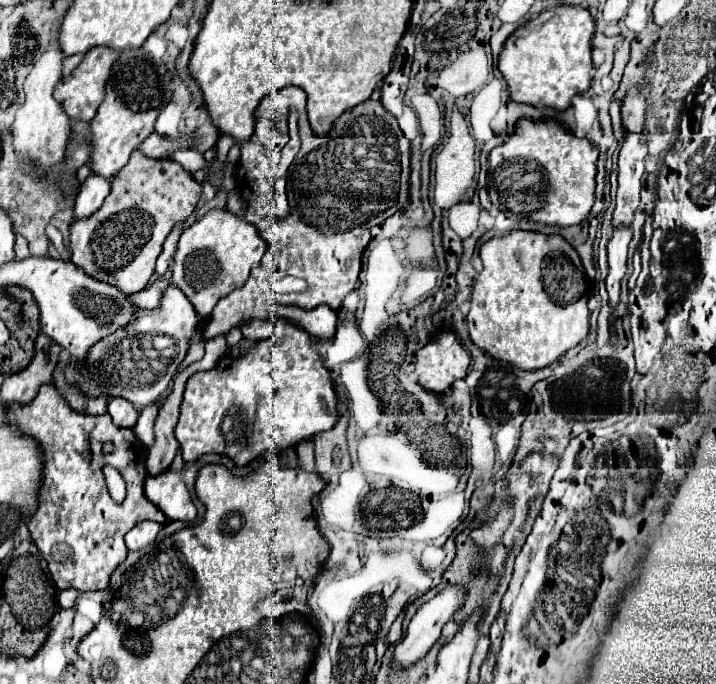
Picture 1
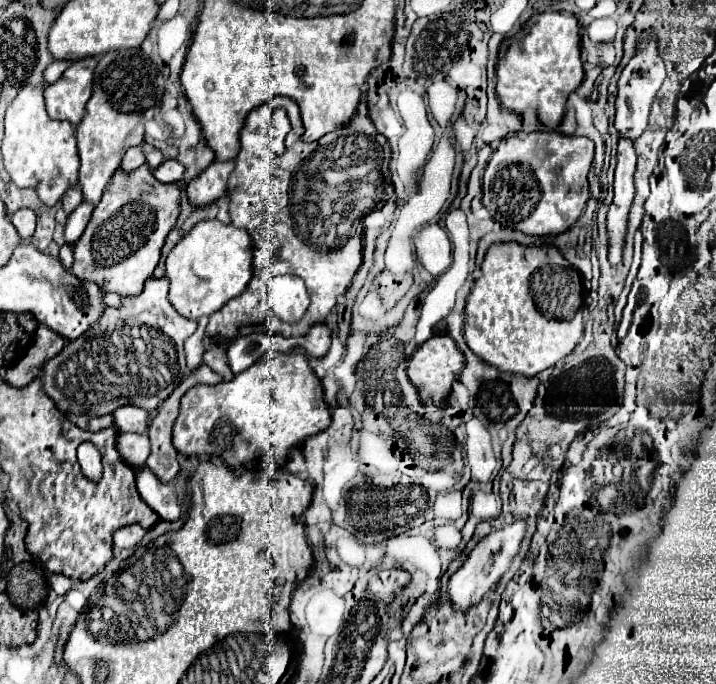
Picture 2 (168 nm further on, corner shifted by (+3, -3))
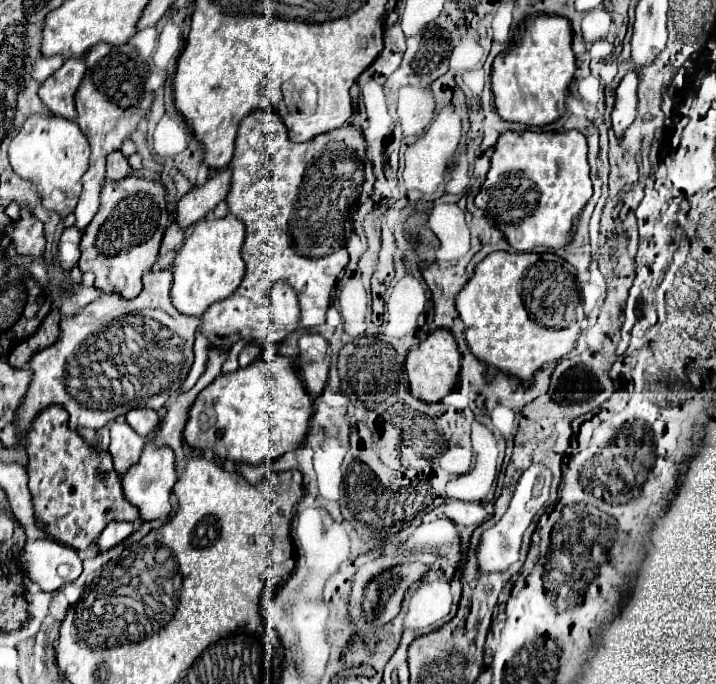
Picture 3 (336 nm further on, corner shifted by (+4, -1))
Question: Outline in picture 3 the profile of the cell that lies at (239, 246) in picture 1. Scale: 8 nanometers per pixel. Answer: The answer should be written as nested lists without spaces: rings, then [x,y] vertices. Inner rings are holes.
[[[233,214],[225,218],[199,220],[193,232],[185,238],[183,248],[175,256],[173,264],[173,306],[187,316],[203,316],[203,312],[217,300],[231,296],[243,280],[245,262],[241,258],[241,246],[245,238],[245,226]]]

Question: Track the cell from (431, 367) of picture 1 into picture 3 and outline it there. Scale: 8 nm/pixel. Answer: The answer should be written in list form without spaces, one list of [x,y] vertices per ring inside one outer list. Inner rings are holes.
[[[435,330],[431,332],[417,348],[413,348],[407,354],[405,360],[405,370],[409,376],[409,390],[415,398],[423,402],[439,402],[443,400],[449,392],[453,392],[459,376],[459,366],[461,366],[461,354],[457,350],[457,342],[449,330]]]

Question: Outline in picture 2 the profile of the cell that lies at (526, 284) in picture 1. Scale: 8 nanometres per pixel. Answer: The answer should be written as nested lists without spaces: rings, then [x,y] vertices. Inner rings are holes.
[[[498,242],[486,252],[482,276],[466,302],[464,338],[468,348],[502,372],[534,376],[566,358],[584,334],[584,282],[556,246]]]

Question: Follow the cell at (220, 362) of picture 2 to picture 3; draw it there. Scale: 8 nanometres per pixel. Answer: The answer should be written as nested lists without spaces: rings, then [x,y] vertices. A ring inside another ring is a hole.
[[[248,344],[239,355],[239,366],[245,368],[252,363],[261,353],[261,347],[256,344]]]

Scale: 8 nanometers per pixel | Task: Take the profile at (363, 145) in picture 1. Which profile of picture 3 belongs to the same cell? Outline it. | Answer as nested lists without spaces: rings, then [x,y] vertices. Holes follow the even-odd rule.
[[[255,110],[243,118],[235,138],[235,156],[229,164],[233,172],[233,182],[231,192],[227,196],[227,204],[229,212],[235,218],[239,218],[247,228],[243,244],[243,260],[247,270],[241,286],[229,298],[209,306],[207,312],[201,316],[203,320],[201,332],[213,348],[229,350],[239,340],[279,344],[297,327],[297,324],[276,325],[269,334],[271,322],[269,292],[273,284],[279,280],[295,286],[301,308],[299,320],[301,328],[311,328],[325,322],[325,312],[331,304],[331,292],[337,282],[337,272],[341,272],[349,260],[345,238],[347,232],[353,232],[353,210],[359,204],[361,186],[365,182],[365,148],[367,148],[365,138],[351,124],[341,126],[333,132],[325,132],[313,138],[311,142],[295,144],[287,138],[287,128],[281,122],[281,118],[277,118],[277,114],[271,114],[267,110]]]

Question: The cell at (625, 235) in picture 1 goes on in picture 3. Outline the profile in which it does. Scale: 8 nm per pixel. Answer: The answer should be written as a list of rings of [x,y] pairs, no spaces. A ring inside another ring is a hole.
[[[633,68],[625,74],[621,84],[615,90],[615,108],[613,108],[613,130],[617,136],[635,120],[637,116],[637,88],[639,88],[639,72]]]

